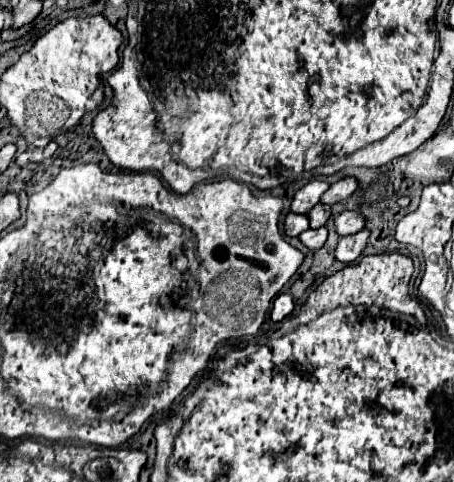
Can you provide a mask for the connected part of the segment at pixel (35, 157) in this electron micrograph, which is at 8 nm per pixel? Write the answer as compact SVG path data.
M51 141L51 143L49 143L47 147L43 147L43 149L29 149L29 151L21 153L21 155L17 155L15 163L21 165L21 167L27 165L27 163L37 163L37 161L43 161L43 159L51 157L55 151L57 151L57 143Z

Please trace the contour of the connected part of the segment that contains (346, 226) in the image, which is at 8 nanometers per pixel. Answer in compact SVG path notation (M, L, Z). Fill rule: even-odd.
M343 211L335 217L335 231L341 237L361 231L363 225L365 225L365 221L363 221L363 215L359 211Z

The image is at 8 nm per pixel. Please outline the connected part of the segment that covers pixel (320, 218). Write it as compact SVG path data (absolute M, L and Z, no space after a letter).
M317 203L309 213L307 213L307 219L309 219L309 227L311 229L319 229L327 223L331 211L329 211L329 205L323 205L323 203Z

